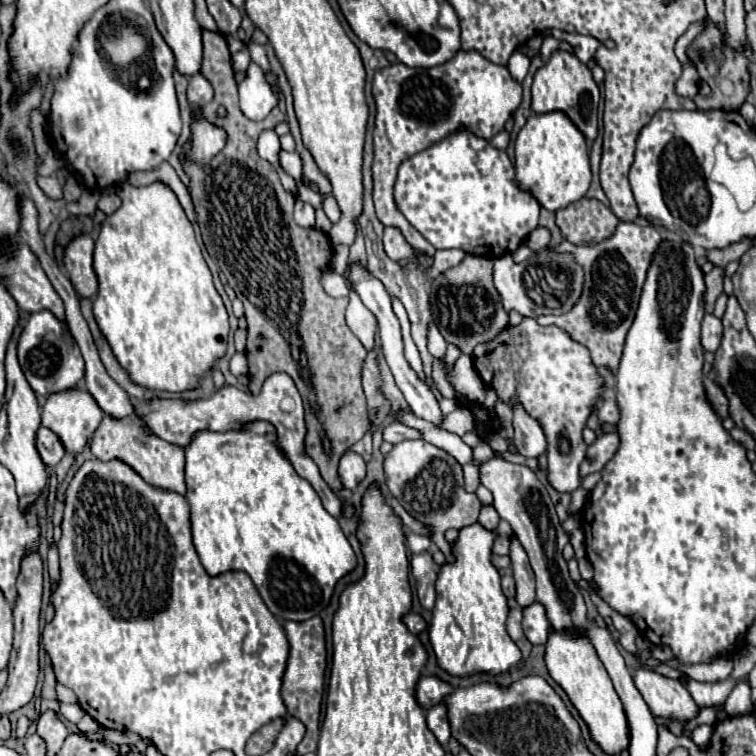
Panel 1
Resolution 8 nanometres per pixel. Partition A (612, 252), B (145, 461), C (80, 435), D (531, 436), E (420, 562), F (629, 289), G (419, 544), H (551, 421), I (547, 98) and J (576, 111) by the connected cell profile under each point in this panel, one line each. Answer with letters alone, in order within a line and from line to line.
A F
B
C
D
E
G
H
I J

